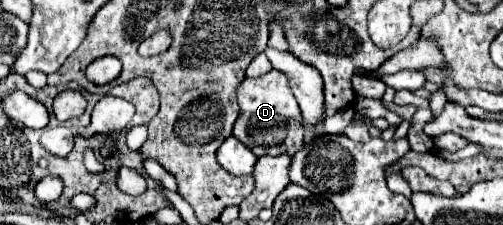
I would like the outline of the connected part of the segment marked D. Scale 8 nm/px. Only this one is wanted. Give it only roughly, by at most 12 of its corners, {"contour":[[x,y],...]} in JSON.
{"contour":[[284,74],[236,88],[234,136],[256,156],[294,154],[302,114]]}

